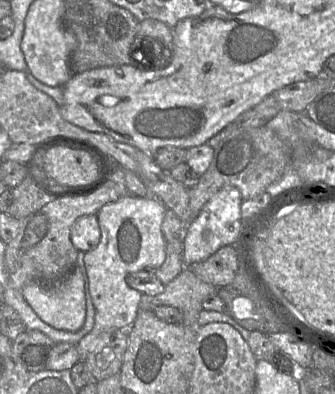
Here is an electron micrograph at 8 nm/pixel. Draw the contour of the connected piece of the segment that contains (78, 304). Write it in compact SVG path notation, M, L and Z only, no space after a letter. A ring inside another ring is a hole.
M77 263L73 271L63 280L52 285L33 281L26 284L21 289L21 293L27 304L39 318L51 327L58 330L75 332L84 325L86 316L84 279Z

